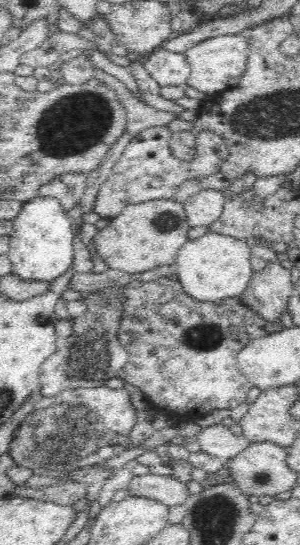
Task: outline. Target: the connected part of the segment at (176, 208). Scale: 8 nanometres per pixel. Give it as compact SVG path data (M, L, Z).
M156 199L126 206L106 228L98 230L94 244L98 254L110 269L134 274L146 272L164 264L172 264L179 250L188 242L188 225L183 203L172 199Z

